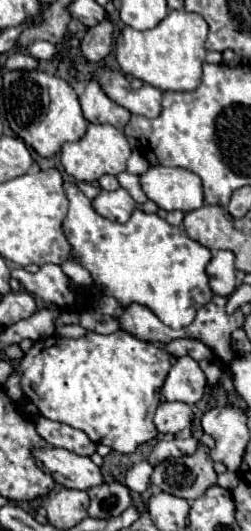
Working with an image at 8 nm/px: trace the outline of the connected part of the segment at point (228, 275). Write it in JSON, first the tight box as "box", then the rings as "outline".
{"box":[207,251,235,295],"outline":[[[215,251],[209,265],[207,265],[207,275],[209,275],[209,285],[213,293],[217,295],[231,295],[235,291],[235,267],[233,267],[235,255],[231,251]]]}

